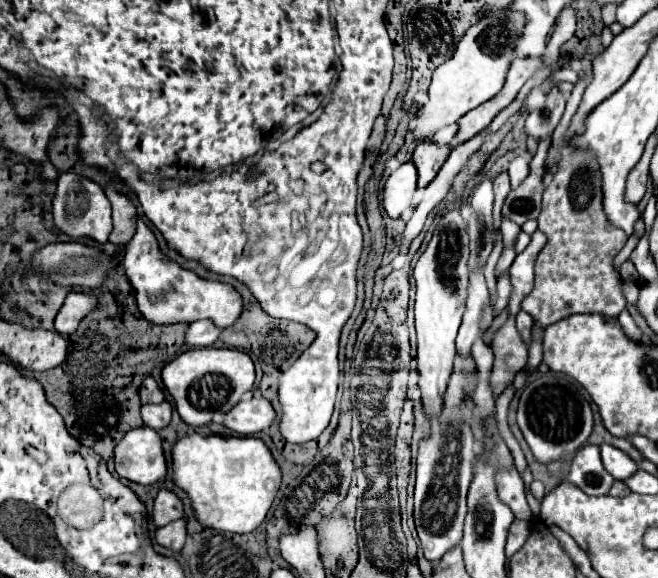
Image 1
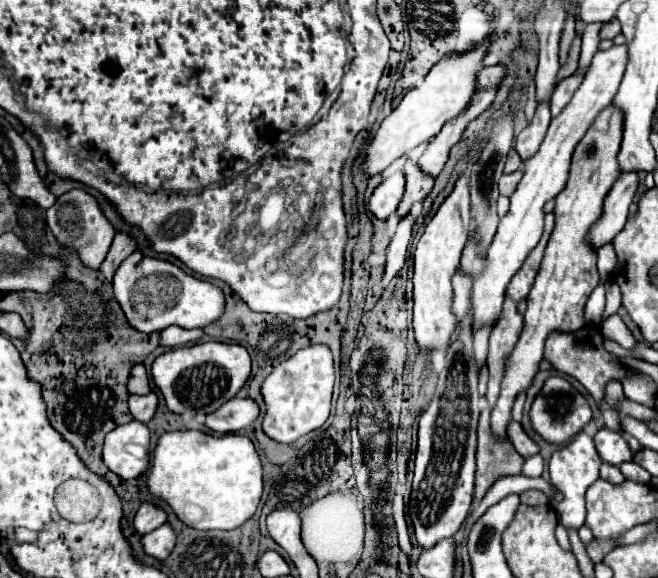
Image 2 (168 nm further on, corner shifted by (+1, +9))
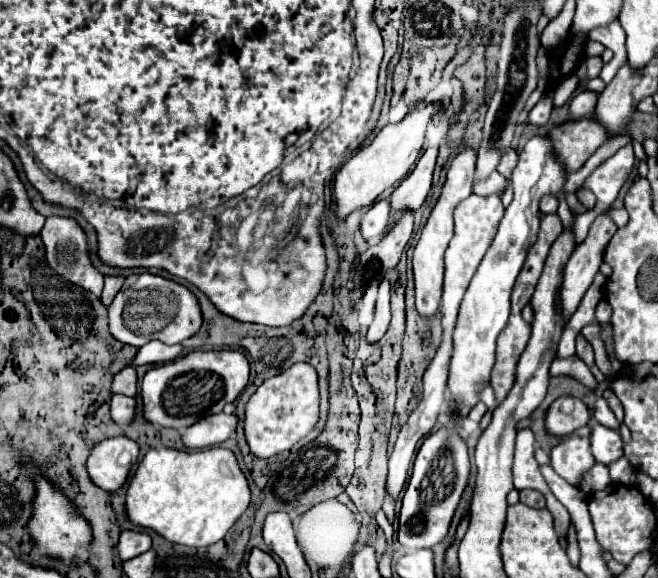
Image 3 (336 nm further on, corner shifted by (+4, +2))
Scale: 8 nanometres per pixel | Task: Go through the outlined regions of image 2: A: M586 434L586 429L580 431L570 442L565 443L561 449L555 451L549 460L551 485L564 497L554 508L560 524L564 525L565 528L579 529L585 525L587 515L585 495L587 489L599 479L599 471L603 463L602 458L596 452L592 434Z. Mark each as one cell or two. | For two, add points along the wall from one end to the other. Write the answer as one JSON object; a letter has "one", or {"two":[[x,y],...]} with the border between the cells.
{"A":"one"}

